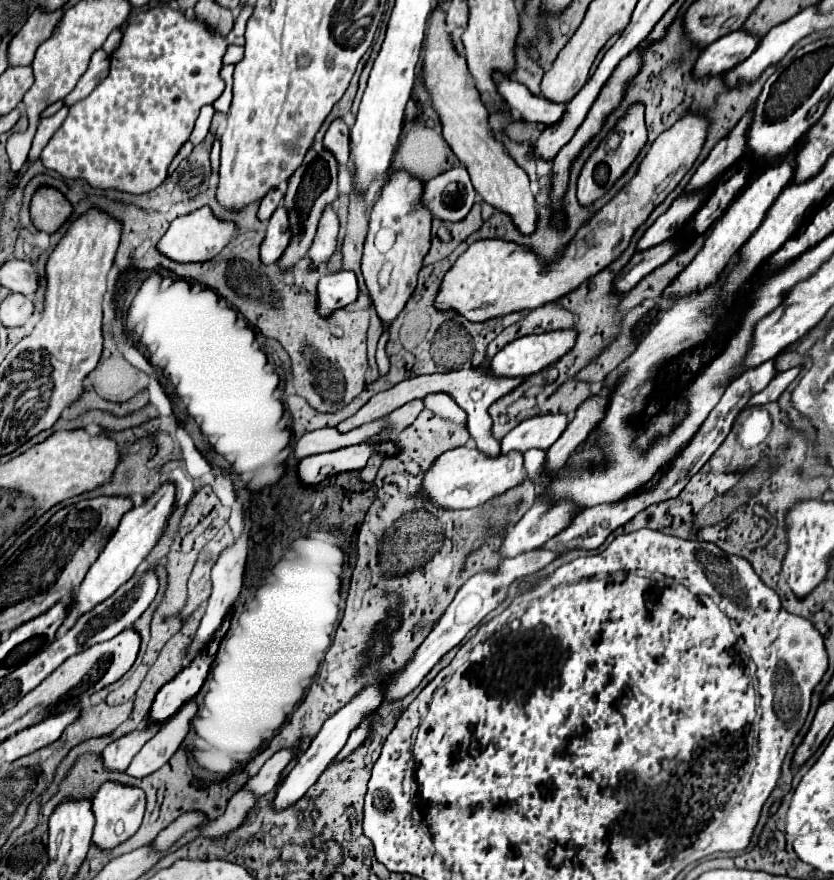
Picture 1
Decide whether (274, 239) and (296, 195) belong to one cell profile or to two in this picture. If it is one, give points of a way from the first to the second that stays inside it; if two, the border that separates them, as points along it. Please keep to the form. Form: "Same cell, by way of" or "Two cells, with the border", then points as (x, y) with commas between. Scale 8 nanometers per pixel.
Two cells, with the border (276, 263), (276, 261), (283, 255), (283, 252), (287, 249), (291, 237), (287, 209), (285, 208), (285, 205), (281, 204)

